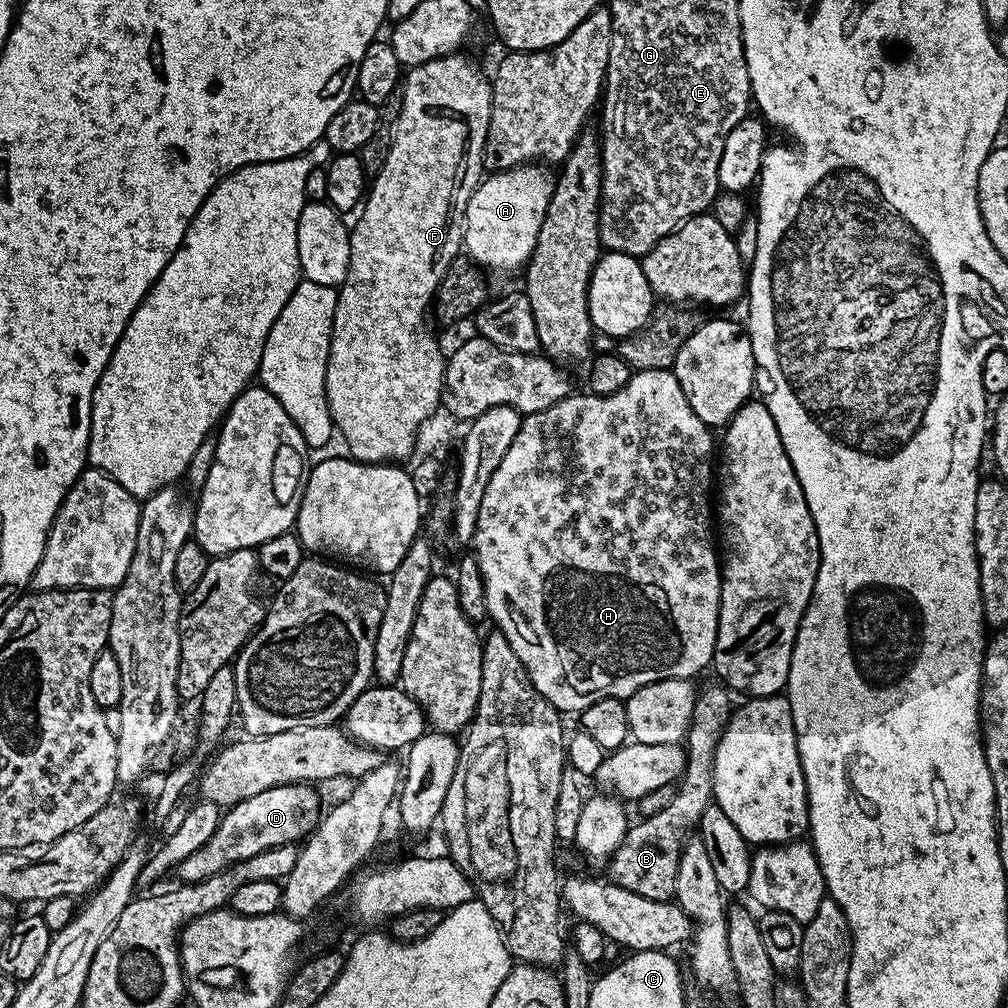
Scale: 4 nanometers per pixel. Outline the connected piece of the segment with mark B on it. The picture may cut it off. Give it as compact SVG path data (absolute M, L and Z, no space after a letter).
M673 802L668 804L658 814L646 816L629 827L625 840L618 846L607 865L611 883L626 890L640 894L643 898L671 901L676 895L674 878L676 865L674 863L674 848L672 852L672 824L697 823L698 816L684 804Z

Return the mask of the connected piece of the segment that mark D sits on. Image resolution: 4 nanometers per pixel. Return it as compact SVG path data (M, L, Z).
M308 782L274 786L270 790L262 790L262 794L254 794L254 798L246 798L233 804L221 815L213 837L179 865L178 874L181 876L179 879L186 884L196 884L199 880L218 875L233 864L239 864L241 860L249 860L271 848L277 848L282 844L293 844L307 837L315 831L322 817L320 796L312 788L315 787Z

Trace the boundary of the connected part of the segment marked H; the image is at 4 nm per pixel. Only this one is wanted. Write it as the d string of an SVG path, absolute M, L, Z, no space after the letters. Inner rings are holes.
M666 368L662 370L642 370L641 372L633 371L630 382L626 382L626 386L622 386L622 390L618 390L613 396L583 395L568 395L564 400L560 400L548 409L530 413L521 419L518 434L514 434L514 442L510 442L510 450L506 450L502 462L498 462L498 470L494 470L493 476L490 477L490 482L486 485L486 495L482 497L482 507L478 510L476 529L470 541L470 547L473 548L471 548L471 551L478 562L478 570L482 570L482 578L486 586L486 606L488 607L491 623L496 623L493 625L499 632L506 634L506 642L510 642L510 646L514 646L514 654L518 654L522 666L526 666L526 670L530 674L536 689L556 709L564 714L567 714L567 712L579 714L586 706L590 706L607 696L627 698L634 695L642 686L653 684L659 680L691 681L693 679L692 676L698 675L704 667L707 669L712 663L714 642L716 641L716 631L718 630L718 614L720 613L722 564L718 559L718 544L714 539L714 508L713 505L712 508L708 505L708 495L711 492L713 495L714 492L714 464L712 468L713 429L704 424L702 418L698 418L698 414L694 414L694 410L690 410L690 402L686 402L686 394L682 394L682 386L678 386L678 378L675 372Z

